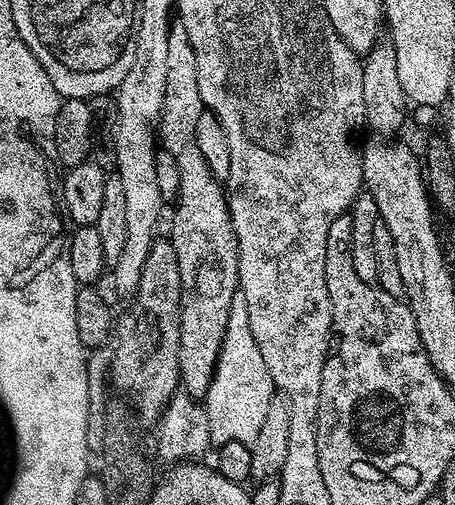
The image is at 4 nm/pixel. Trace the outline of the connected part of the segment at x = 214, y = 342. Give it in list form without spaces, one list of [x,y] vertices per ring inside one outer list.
[[[172,21],[169,53],[165,60],[165,96],[157,131],[162,149],[177,160],[181,172],[181,192],[174,203],[175,219],[171,222],[169,240],[177,252],[183,285],[181,308],[181,344],[179,345],[179,381],[182,389],[196,400],[206,399],[215,365],[229,324],[229,308],[237,297],[239,284],[239,249],[227,211],[227,195],[214,178],[206,156],[198,147],[197,120],[205,107],[201,87],[197,84],[197,56],[189,44],[185,24]]]

